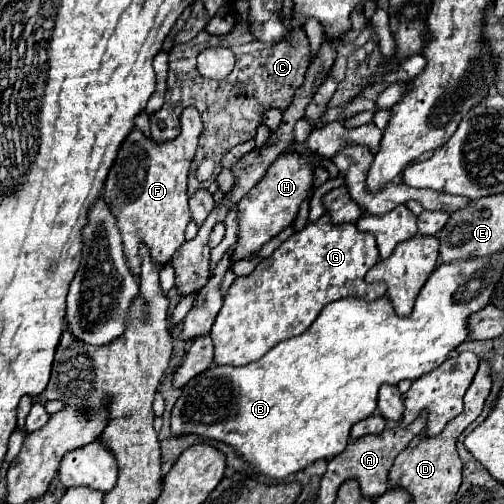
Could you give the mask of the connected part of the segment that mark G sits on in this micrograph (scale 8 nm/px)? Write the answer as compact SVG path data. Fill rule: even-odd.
M322 214L316 222L310 222L304 230L292 234L286 242L282 242L270 258L262 260L254 268L250 276L234 280L228 294L224 296L224 306L218 312L210 332L216 364L244 366L248 362L256 362L278 342L306 332L326 304L346 296L366 298L370 286L364 282L364 276L378 262L378 258L376 240L372 234L360 232L354 224L332 224L330 216Z

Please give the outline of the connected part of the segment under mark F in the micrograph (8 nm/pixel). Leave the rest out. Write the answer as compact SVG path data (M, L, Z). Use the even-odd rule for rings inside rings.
M186 108L180 116L182 132L176 140L156 144L144 138L144 134L136 128L124 140L118 158L108 174L104 188L104 202L116 218L118 230L122 234L124 258L130 272L138 278L138 268L142 266L142 258L138 254L140 244L150 248L150 256L158 268L166 266L178 248L186 242L184 230L190 222L188 210L188 172L190 162L194 160L198 136L202 132L202 118L196 108Z

